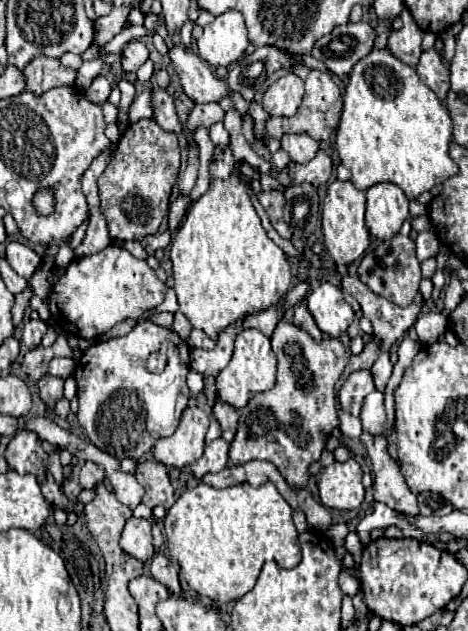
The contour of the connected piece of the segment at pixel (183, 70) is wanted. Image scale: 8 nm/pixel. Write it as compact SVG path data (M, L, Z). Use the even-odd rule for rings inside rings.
M174 45L170 49L170 61L184 93L194 103L220 101L228 93L224 81L220 81L194 51L184 49L182 45Z

